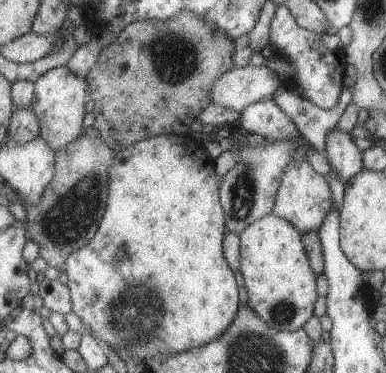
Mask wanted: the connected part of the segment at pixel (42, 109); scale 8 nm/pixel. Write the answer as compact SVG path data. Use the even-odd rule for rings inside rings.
M67 65L46 71L34 82L32 109L39 119L40 136L47 145L57 151L79 137L84 128L85 103L88 102L89 89L86 77L77 76Z

